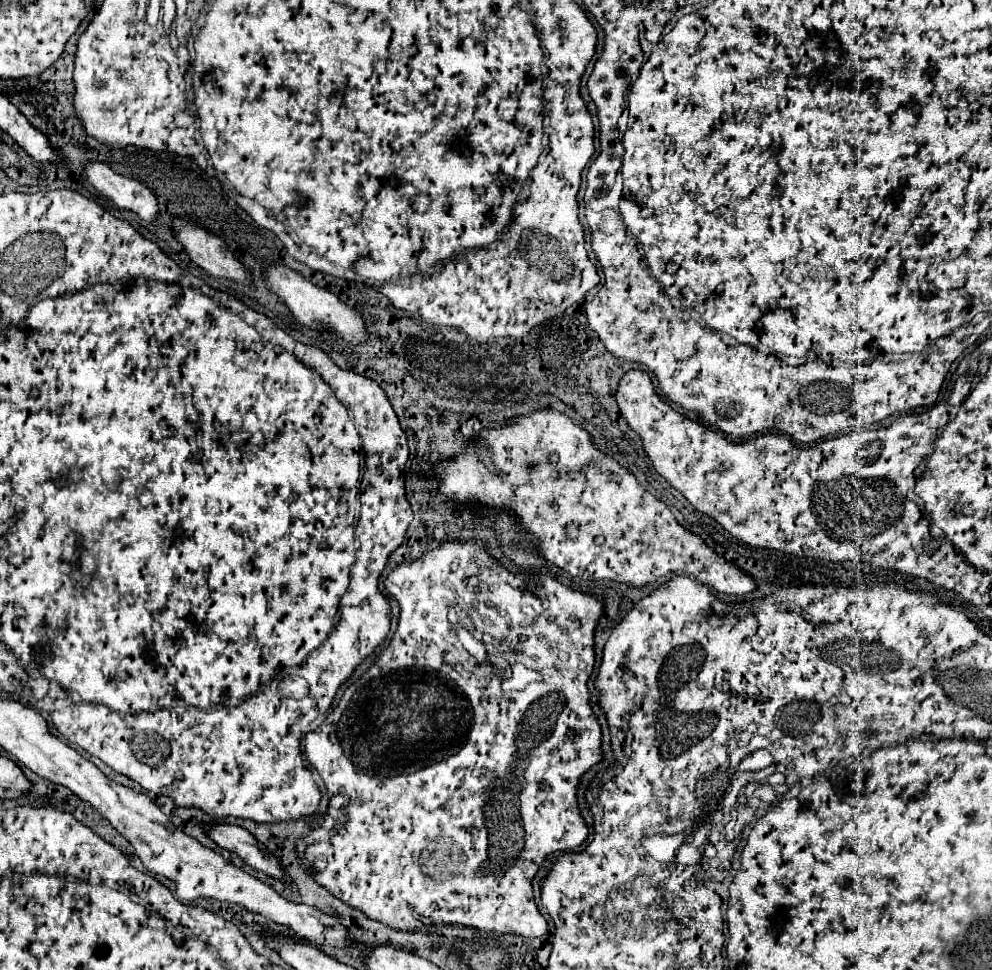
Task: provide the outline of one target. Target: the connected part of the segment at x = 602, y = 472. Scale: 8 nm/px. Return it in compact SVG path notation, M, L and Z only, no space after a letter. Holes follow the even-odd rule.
M534 411L520 419L510 419L506 427L484 429L478 435L478 441L466 447L466 455L442 461L436 471L442 479L438 493L448 495L458 503L486 503L512 509L518 517L518 527L530 531L538 539L540 555L570 575L590 573L594 579L644 587L646 583L654 583L674 571L692 573L694 579L720 593L738 595L756 589L756 583L748 573L716 555L698 535L686 531L662 501L644 491L636 477L614 459L600 453L592 445L590 435L560 411ZM552 453L558 455L556 463L550 463Z

